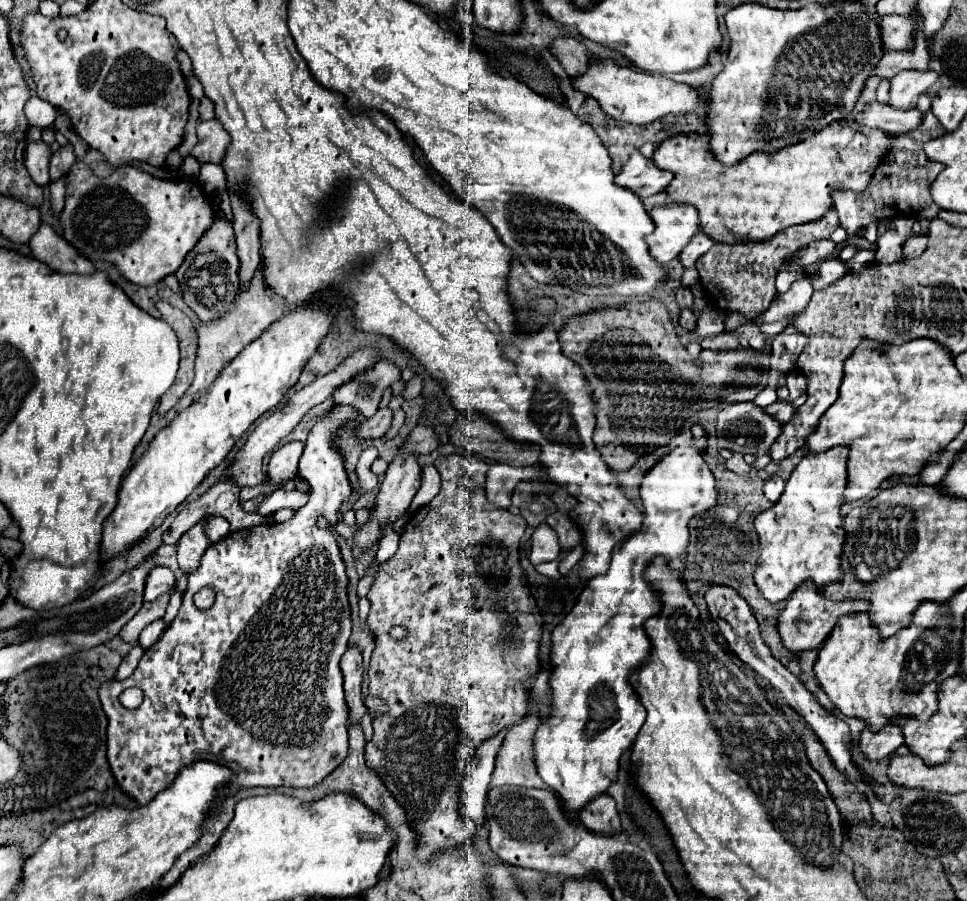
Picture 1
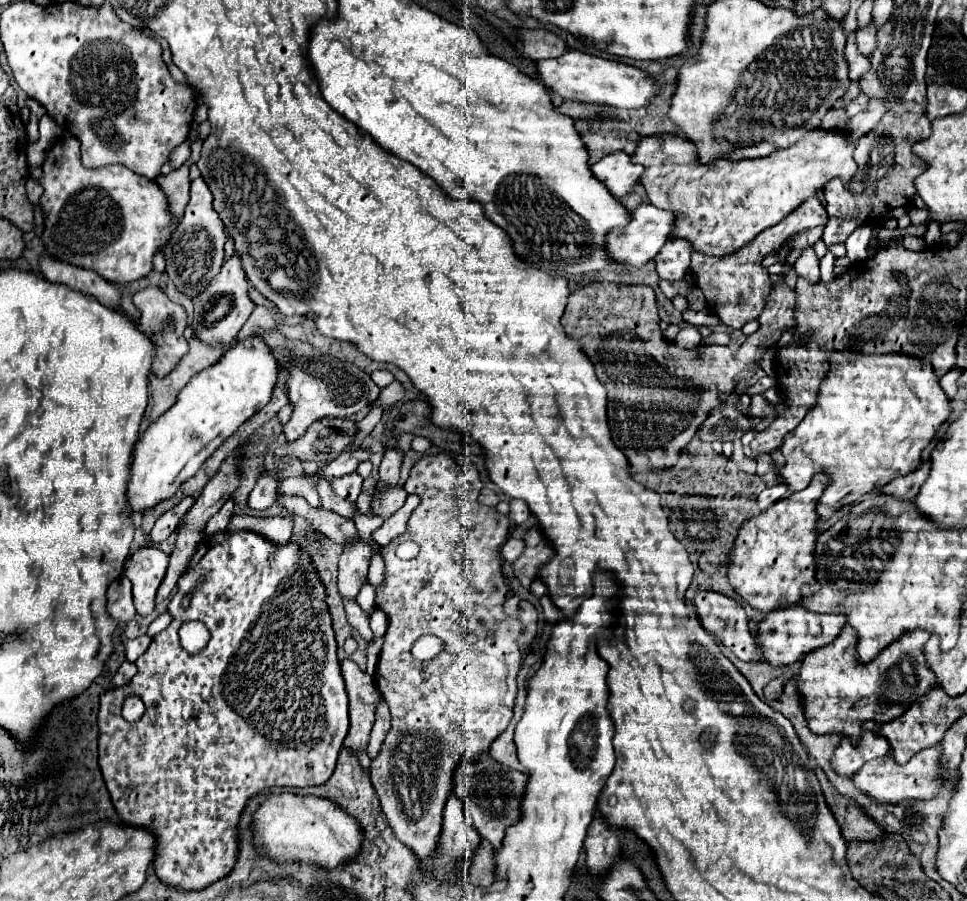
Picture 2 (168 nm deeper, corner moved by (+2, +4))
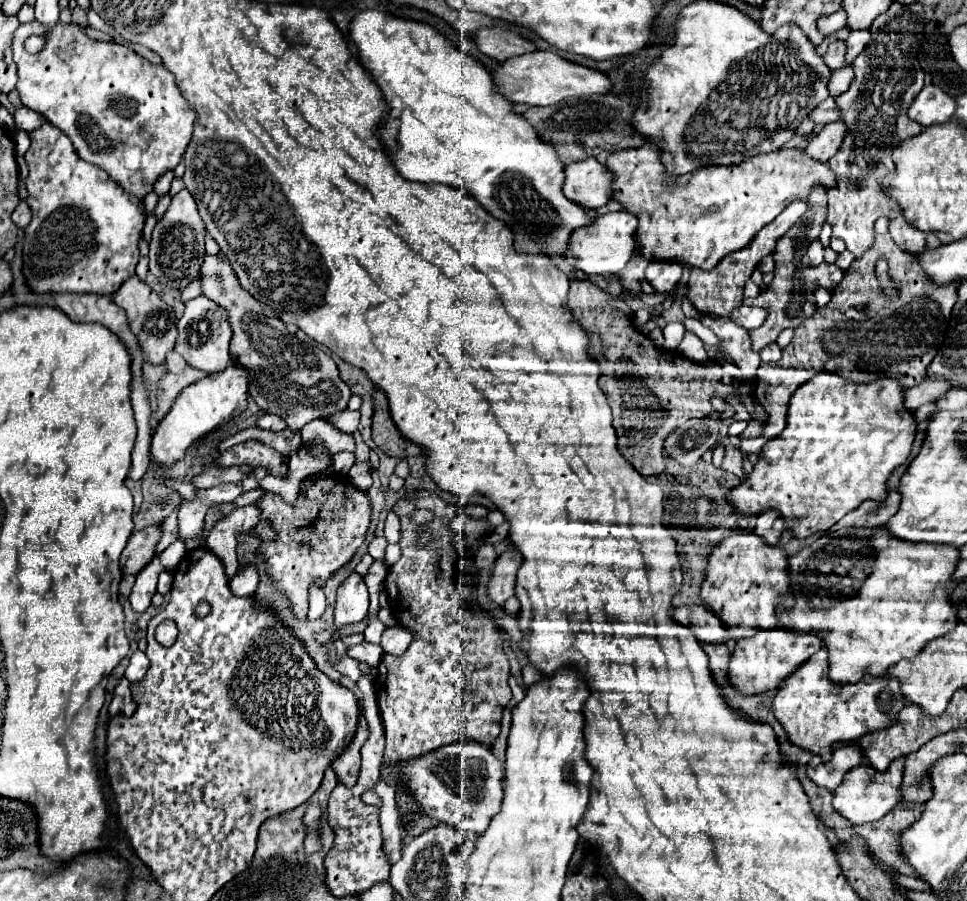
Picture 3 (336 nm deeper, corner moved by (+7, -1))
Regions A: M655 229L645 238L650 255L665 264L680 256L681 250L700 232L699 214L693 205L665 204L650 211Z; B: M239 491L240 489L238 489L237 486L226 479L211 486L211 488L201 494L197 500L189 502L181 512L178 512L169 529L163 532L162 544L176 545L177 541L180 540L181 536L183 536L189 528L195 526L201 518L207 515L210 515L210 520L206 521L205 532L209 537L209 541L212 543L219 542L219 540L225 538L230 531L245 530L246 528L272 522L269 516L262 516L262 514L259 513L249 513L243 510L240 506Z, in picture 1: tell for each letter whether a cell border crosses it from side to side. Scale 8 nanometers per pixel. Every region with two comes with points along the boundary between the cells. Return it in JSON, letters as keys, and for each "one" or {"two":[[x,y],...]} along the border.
{"A":"one","B":{"two":[[210,517],[212,515],[221,516],[228,523],[230,530]]}}

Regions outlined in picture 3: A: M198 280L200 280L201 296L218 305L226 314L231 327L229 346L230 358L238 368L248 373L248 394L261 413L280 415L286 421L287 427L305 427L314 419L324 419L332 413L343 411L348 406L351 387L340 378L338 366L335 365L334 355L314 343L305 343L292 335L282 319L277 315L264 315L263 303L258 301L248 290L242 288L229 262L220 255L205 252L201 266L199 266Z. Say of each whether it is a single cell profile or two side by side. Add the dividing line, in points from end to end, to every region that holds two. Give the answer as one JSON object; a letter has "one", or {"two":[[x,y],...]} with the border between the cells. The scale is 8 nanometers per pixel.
{"A":"one"}

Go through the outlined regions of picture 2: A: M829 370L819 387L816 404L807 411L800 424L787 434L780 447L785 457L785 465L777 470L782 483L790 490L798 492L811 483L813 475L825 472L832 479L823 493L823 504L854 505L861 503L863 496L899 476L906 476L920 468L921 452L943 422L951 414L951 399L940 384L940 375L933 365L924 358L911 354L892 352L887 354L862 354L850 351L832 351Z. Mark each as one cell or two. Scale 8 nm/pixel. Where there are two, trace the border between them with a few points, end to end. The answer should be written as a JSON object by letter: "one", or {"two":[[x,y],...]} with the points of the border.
{"A":"one"}

